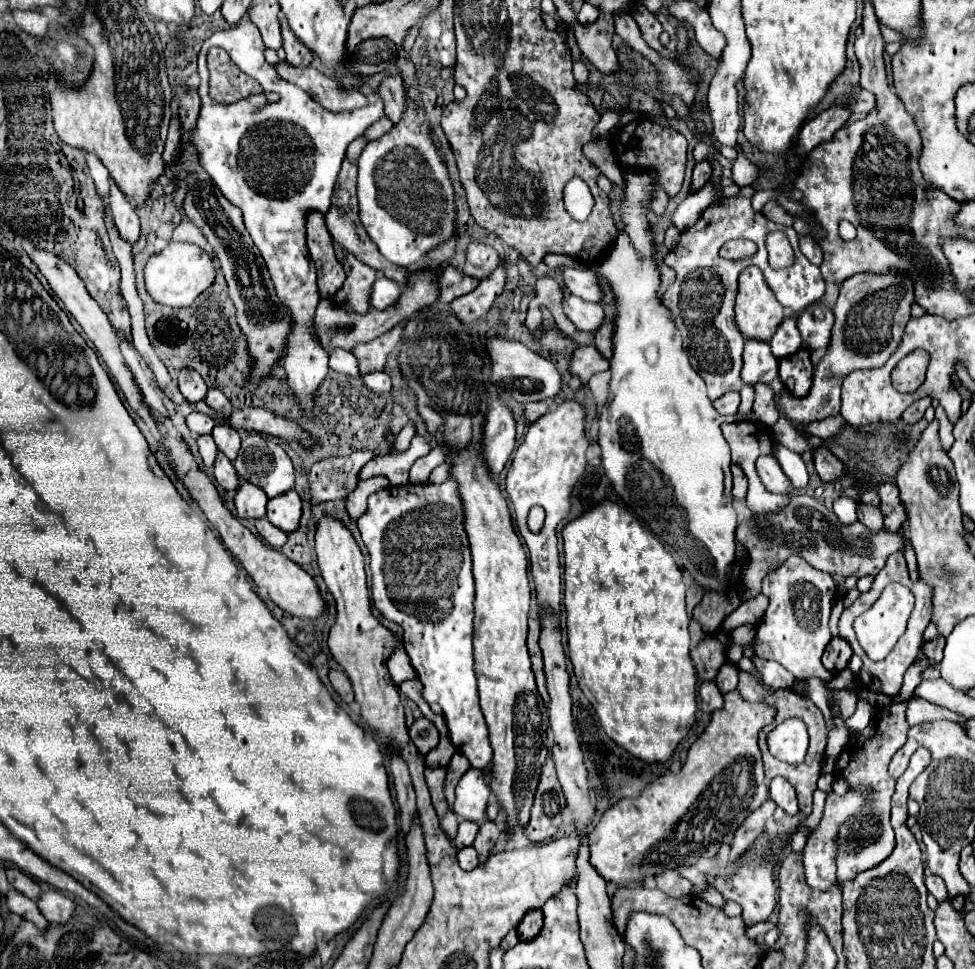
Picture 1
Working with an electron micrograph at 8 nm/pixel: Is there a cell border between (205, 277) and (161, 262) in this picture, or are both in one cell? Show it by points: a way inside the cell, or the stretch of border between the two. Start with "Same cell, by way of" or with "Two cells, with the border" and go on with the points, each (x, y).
Same cell, by way of (183, 264)

